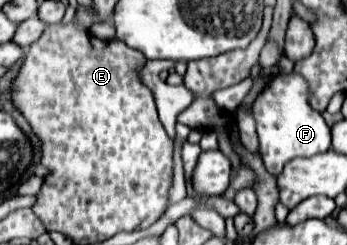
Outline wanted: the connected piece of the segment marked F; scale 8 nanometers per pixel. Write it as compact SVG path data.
M295 71L289 75L279 73L265 85L253 103L253 117L257 123L261 159L265 163L265 169L275 177L281 175L285 163L291 159L313 157L331 149L331 129L327 127L321 113L311 107L307 83Z

